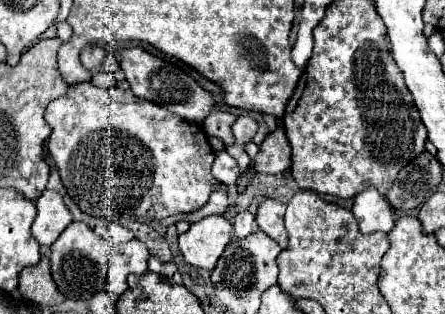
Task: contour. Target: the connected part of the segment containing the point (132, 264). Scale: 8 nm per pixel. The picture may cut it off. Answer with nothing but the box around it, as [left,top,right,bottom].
[104,239,148,297]

